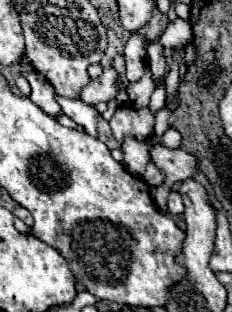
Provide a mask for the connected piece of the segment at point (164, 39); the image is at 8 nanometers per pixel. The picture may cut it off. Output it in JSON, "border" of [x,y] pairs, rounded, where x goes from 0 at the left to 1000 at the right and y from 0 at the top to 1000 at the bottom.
{"border":[[[767,61],[741,80],[716,80],[716,93],[690,112],[690,138],[741,157],[802,144],[819,125],[828,125],[828,80],[810,80],[810,67],[784,67],[784,61]]]}

